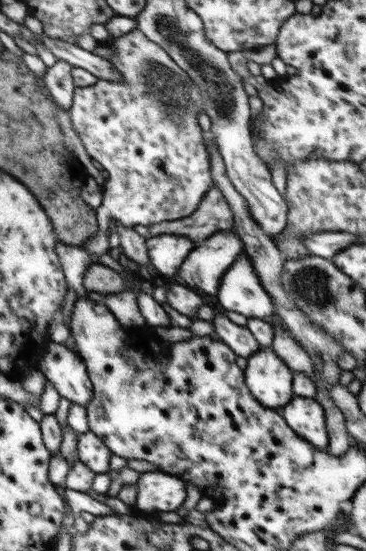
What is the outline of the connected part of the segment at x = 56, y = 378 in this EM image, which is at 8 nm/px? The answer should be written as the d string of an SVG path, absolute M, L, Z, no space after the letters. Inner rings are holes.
M51 340L46 345L46 353L38 361L38 367L59 395L81 407L91 403L93 386L78 352Z

